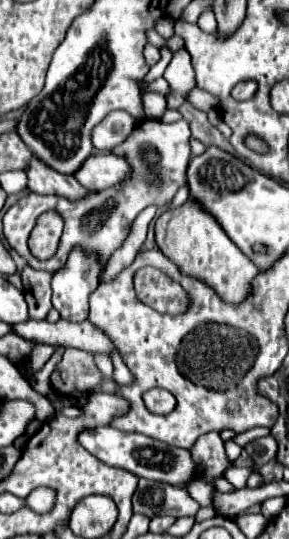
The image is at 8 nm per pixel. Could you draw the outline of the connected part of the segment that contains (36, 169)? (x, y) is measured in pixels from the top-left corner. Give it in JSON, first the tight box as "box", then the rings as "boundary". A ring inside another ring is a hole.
{"box":[26,157,88,201],"boundary":[[[32,157],[26,175],[34,177],[34,185],[28,185],[28,189],[40,195],[62,195],[70,201],[76,201],[88,193],[88,189],[82,189],[72,175],[58,173],[38,157]]]}

